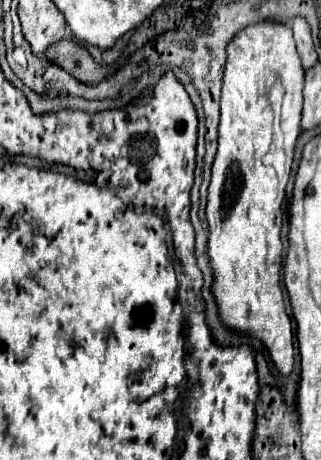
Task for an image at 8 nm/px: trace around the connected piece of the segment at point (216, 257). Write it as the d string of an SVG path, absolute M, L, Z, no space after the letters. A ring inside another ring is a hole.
M260 21L252 27L238 31L226 47L224 85L220 101L220 127L218 127L218 153L212 163L206 219L210 225L208 255L210 255L210 265L214 269L214 297L218 303L220 319L230 329L258 337L270 351L270 357L278 367L278 371L282 375L290 375L294 365L294 343L292 343L294 335L292 335L292 319L284 301L284 291L280 287L280 261L282 261L280 227L282 227L284 189L290 176L290 163L296 139L286 141L288 159L285 160L285 138L281 128L282 107L280 107L280 125L278 125L280 133L274 131L274 107L270 107L270 91L274 91L274 83L280 85L286 83L286 93L290 93L290 127L294 127L294 131L300 131L304 69L300 65L300 55L292 39L292 29L278 21Z

